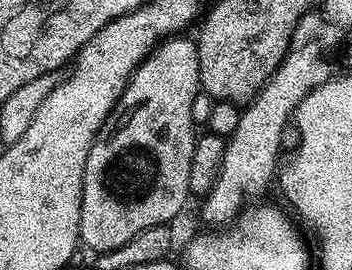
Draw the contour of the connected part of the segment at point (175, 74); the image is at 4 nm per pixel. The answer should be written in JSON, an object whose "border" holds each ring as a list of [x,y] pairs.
{"border":[[[171,36],[158,43],[145,60],[135,68],[113,112],[106,118],[98,139],[88,152],[82,181],[80,204],[81,245],[98,254],[120,248],[140,232],[153,226],[173,223],[173,218],[191,197],[188,172],[192,168],[194,134],[194,101],[200,95],[200,64],[193,37]]]}

